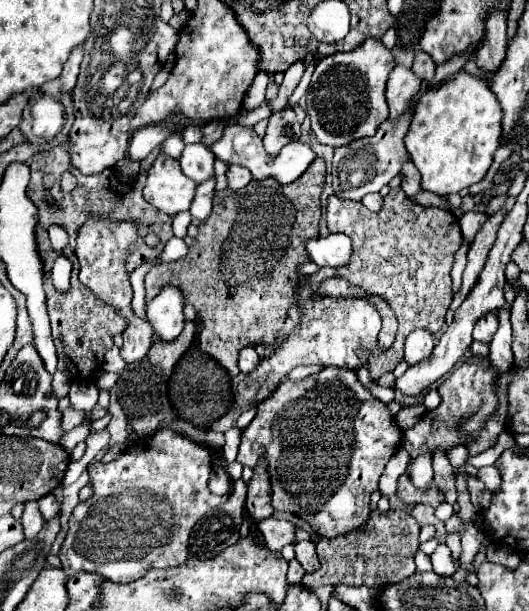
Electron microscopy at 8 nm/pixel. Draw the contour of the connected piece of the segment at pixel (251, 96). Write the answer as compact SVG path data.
M260 71L260 73L254 77L254 81L252 81L252 85L250 85L248 93L246 93L246 99L244 99L246 111L252 111L252 109L260 107L260 105L266 101L266 97L264 97L266 85L268 85L268 73Z

